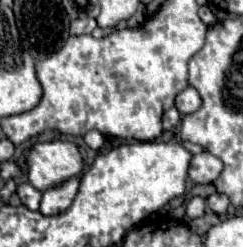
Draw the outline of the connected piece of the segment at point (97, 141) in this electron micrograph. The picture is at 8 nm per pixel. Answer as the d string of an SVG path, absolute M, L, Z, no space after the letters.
M97 130L87 132L87 134L83 136L83 140L85 140L85 144L87 144L91 150L99 150L99 148L103 146L103 142L105 142L103 134L101 134L101 132L97 132Z

